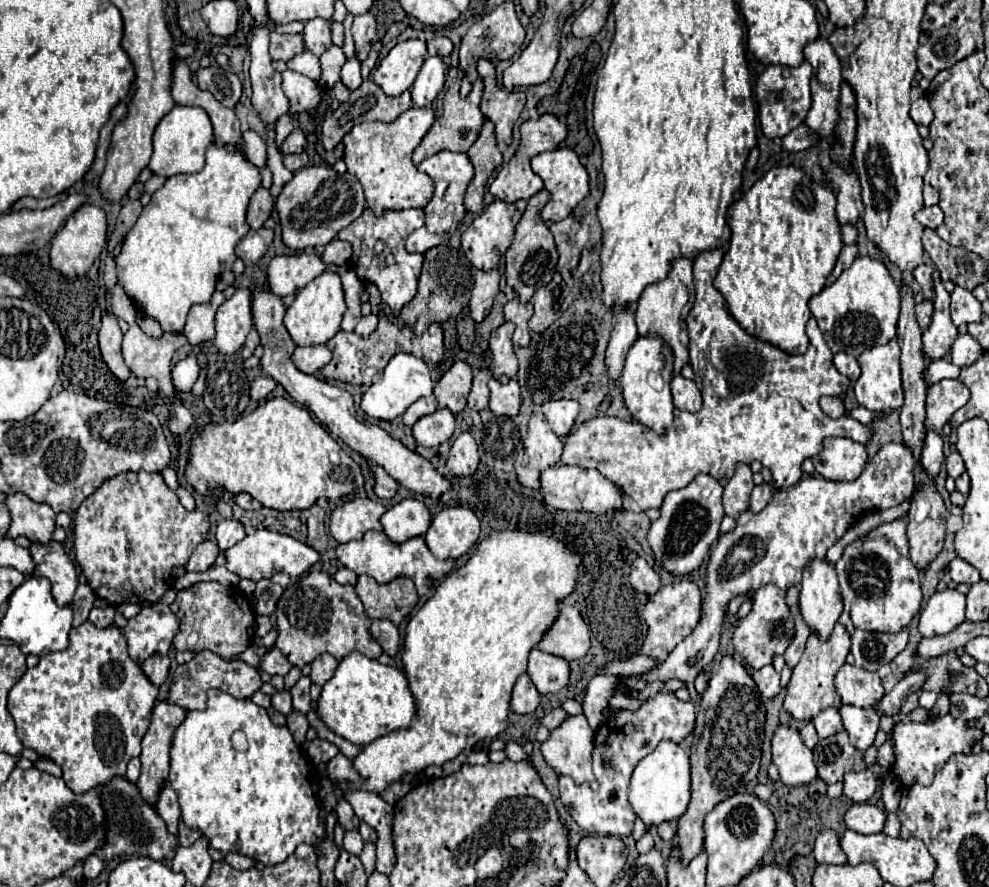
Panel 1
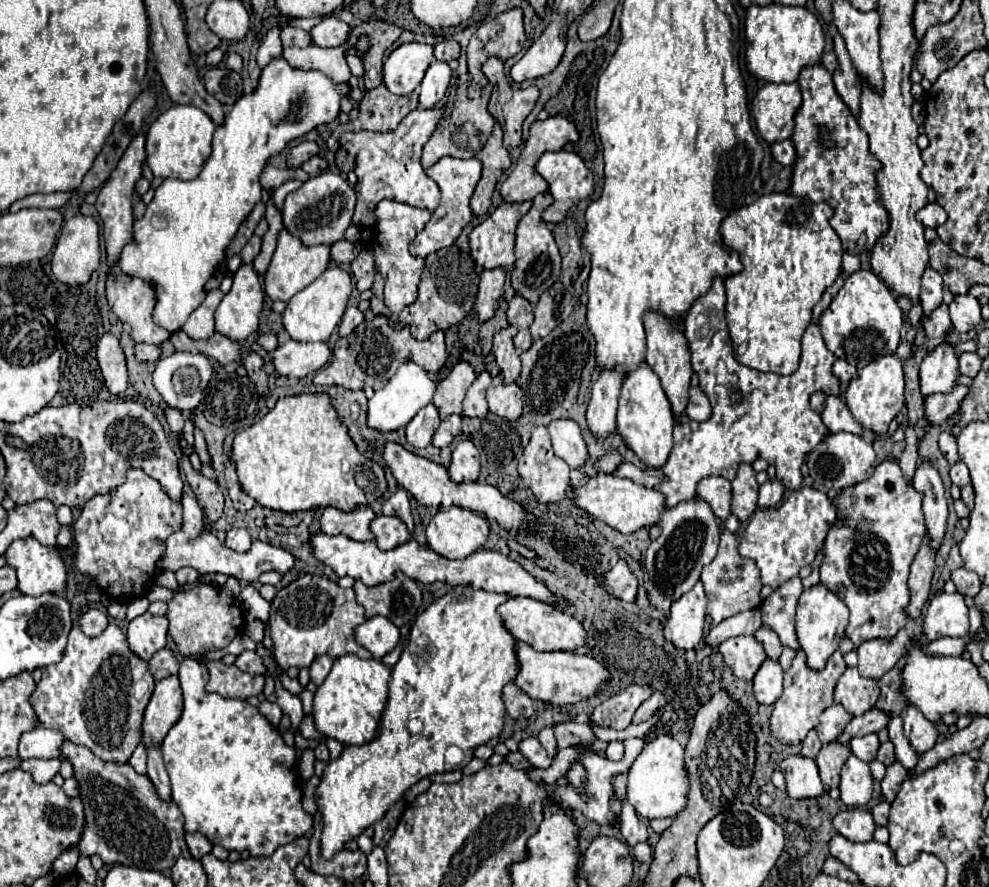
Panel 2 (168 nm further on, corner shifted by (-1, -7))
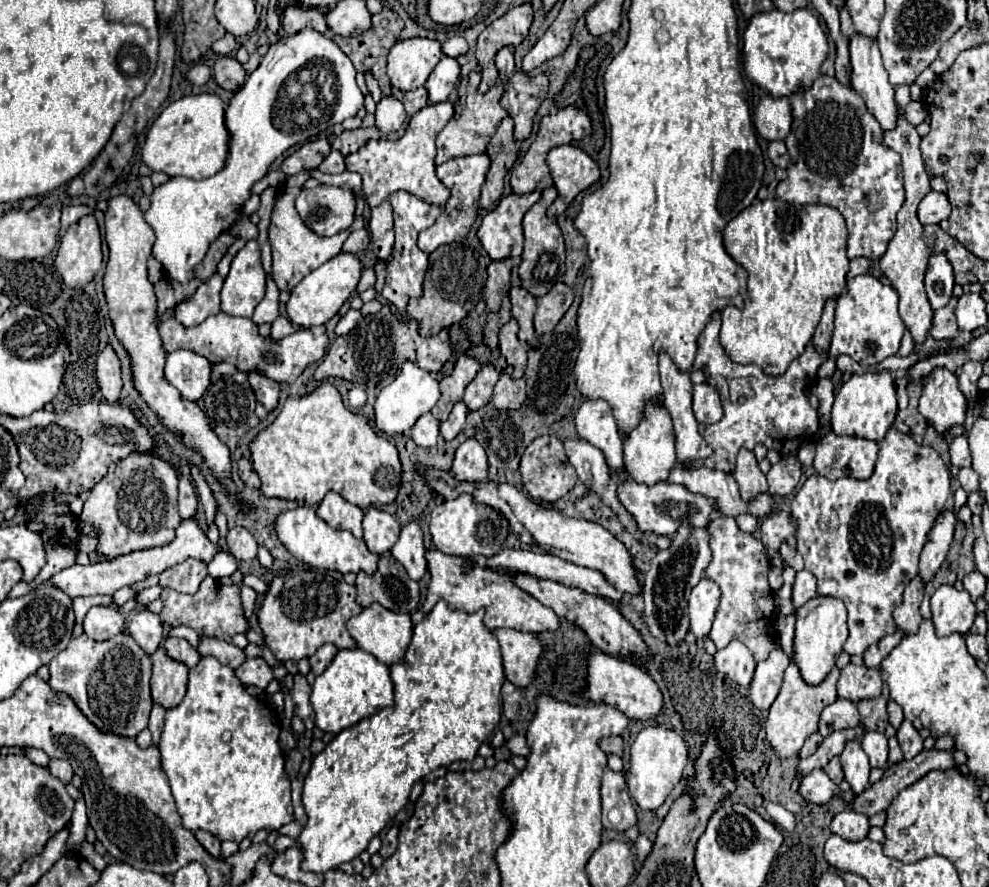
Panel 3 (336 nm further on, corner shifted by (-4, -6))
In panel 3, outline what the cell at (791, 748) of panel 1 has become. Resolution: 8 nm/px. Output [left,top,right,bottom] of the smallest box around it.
[798,770,838,804]

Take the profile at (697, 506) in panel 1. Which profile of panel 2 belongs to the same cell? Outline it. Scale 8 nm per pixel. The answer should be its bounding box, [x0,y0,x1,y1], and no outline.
[643,501,719,619]

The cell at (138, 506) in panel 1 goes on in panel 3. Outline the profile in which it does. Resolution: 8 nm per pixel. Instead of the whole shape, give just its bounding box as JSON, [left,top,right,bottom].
[80,452,182,560]

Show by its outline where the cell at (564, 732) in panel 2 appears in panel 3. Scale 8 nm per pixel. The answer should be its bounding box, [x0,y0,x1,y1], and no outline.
[600,736,622,756]

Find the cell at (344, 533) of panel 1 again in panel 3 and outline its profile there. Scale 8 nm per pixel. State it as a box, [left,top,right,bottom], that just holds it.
[316,492,364,538]

